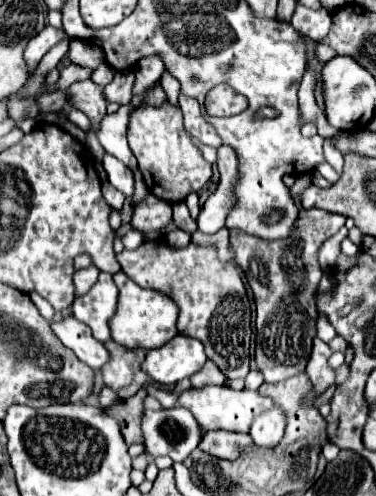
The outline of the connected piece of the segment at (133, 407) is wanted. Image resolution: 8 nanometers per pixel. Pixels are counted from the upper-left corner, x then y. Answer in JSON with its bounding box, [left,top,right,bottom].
[104,388,146,446]

